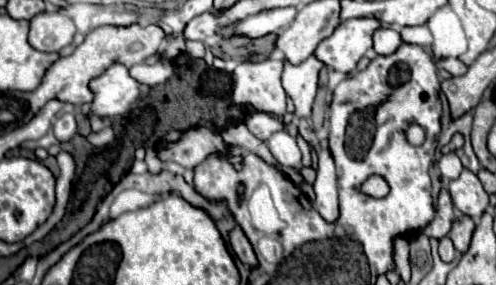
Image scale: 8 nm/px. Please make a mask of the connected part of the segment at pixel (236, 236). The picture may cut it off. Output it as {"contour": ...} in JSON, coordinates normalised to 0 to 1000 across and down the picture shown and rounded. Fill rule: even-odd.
{"contour":[[[472,793],[472,800],[464,807],[464,863],[468,863],[472,891],[484,905],[488,926],[512,940],[512,926],[516,926],[512,877],[508,877],[508,863],[504,863],[504,849],[500,849],[500,835],[492,828],[492,814],[488,814],[484,793]]]}

